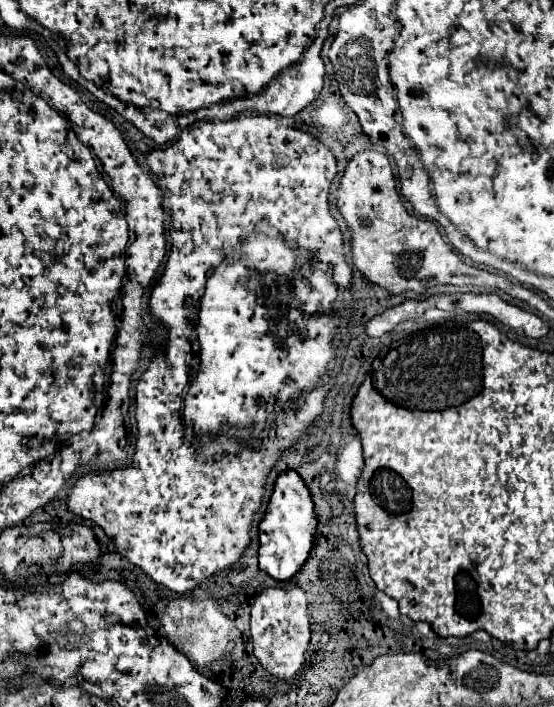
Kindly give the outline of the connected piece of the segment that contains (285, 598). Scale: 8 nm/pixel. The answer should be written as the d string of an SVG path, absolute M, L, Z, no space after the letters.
M275 586L263 590L255 598L251 610L251 638L255 648L253 652L261 666L281 680L291 678L303 666L303 656L311 640L305 592L299 586Z

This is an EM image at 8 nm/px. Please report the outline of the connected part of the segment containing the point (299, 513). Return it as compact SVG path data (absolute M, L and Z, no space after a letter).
M295 470L279 474L269 508L259 524L259 568L277 582L291 580L307 562L315 546L315 532L317 512L303 478Z

